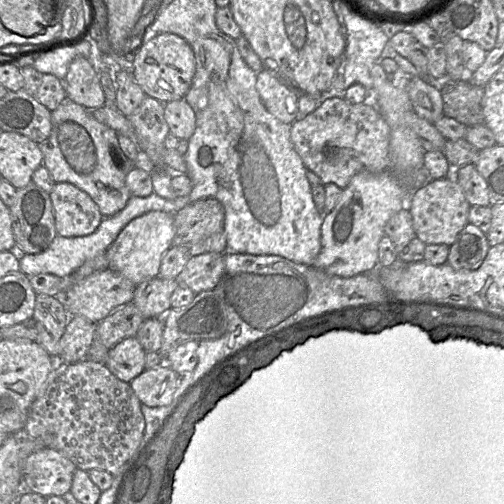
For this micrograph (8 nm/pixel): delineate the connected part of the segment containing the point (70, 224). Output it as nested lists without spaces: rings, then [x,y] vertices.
[[[58,182],[50,193],[59,236],[77,237],[93,233],[104,218],[93,199],[69,182]]]

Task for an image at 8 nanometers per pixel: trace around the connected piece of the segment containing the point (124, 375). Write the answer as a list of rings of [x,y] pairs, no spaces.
[[[128,337],[109,350],[105,365],[118,379],[130,383],[145,370],[145,357],[138,339]]]

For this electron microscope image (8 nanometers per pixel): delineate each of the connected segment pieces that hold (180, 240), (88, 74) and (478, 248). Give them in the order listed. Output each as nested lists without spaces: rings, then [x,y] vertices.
[[[205,198],[191,202],[173,214],[173,219],[175,235],[172,245],[185,247],[191,256],[207,252],[225,253],[225,210],[217,199]]]
[[[77,56],[73,59],[63,82],[66,96],[73,102],[88,110],[104,106],[105,95],[99,76],[84,56]]]
[[[468,222],[450,246],[447,263],[455,269],[476,270],[483,263],[489,248],[486,234]]]

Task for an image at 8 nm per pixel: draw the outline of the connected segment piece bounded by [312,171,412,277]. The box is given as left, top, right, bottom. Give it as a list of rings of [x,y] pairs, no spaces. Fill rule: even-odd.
[[[361,171],[342,190],[336,206],[324,215],[321,251],[312,266],[328,275],[353,277],[379,266],[379,243],[387,221],[403,209],[412,192],[390,173]]]

